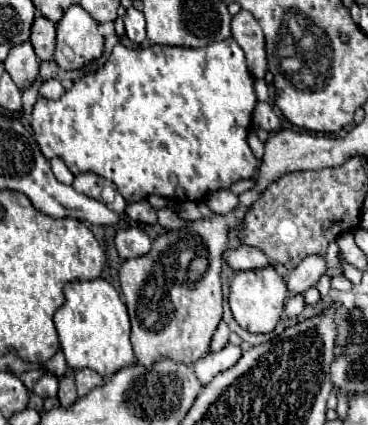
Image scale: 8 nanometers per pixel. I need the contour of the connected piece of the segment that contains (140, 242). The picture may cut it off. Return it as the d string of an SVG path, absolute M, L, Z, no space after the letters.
M125 227L115 235L115 247L121 259L141 257L151 249L151 237L143 231L143 227Z

